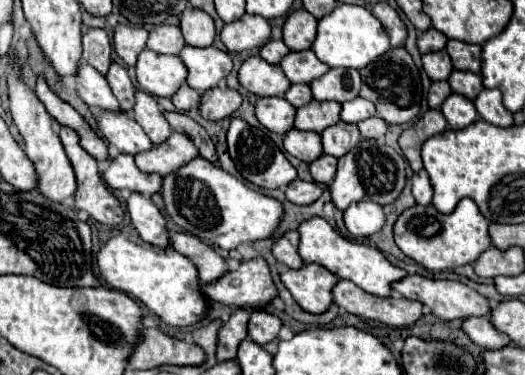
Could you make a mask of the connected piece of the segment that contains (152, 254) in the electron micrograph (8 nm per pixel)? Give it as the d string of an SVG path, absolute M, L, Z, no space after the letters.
M118 234L102 244L98 270L110 288L126 292L130 298L146 304L168 326L190 326L206 314L206 300L200 292L196 266L170 246L156 248L137 234Z

